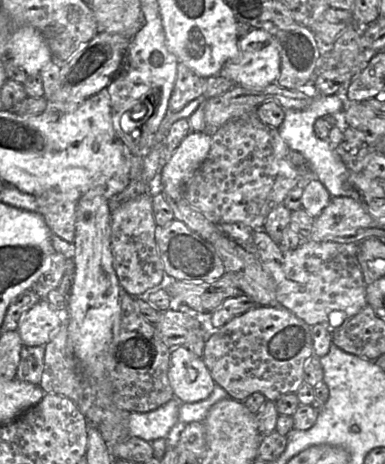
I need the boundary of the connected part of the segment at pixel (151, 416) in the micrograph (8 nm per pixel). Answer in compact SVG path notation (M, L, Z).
M177 398L149 412L133 412L127 419L128 437L138 437L147 442L166 438L171 429L179 422Z

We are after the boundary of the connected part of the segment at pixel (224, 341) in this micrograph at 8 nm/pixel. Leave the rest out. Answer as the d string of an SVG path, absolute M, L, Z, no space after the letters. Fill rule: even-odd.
M257 306L228 321L208 336L206 334L202 360L215 384L223 388L229 398L244 401L253 393L261 393L266 400L296 393L303 384L304 366L314 355L311 326L280 306Z

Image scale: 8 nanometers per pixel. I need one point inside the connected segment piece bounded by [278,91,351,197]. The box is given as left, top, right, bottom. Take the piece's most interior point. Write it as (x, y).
(297, 130)

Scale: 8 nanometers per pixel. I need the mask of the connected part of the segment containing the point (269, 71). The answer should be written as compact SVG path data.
M252 29L238 43L239 56L228 62L218 75L247 89L263 89L276 83L281 58L277 42L268 29Z

